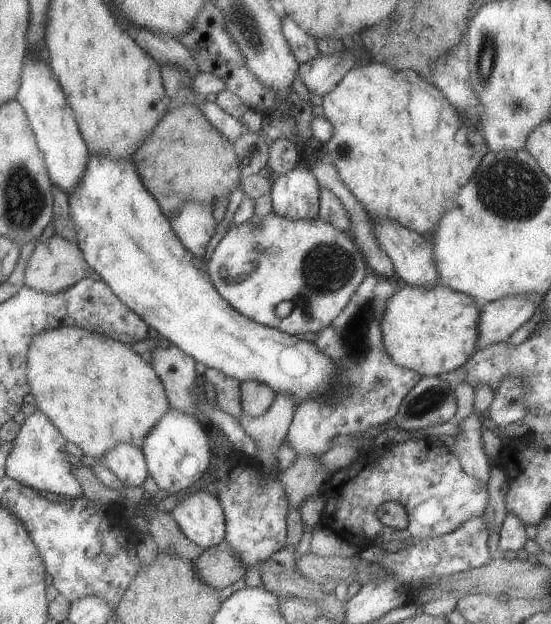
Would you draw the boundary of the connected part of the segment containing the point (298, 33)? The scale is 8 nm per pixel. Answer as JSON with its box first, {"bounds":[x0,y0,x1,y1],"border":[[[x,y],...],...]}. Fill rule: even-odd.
{"bounds":[281,17,320,65],"border":[[[289,17],[281,19],[283,36],[285,36],[297,62],[302,65],[315,60],[320,55],[317,41],[309,36],[299,24],[295,24]]]}

